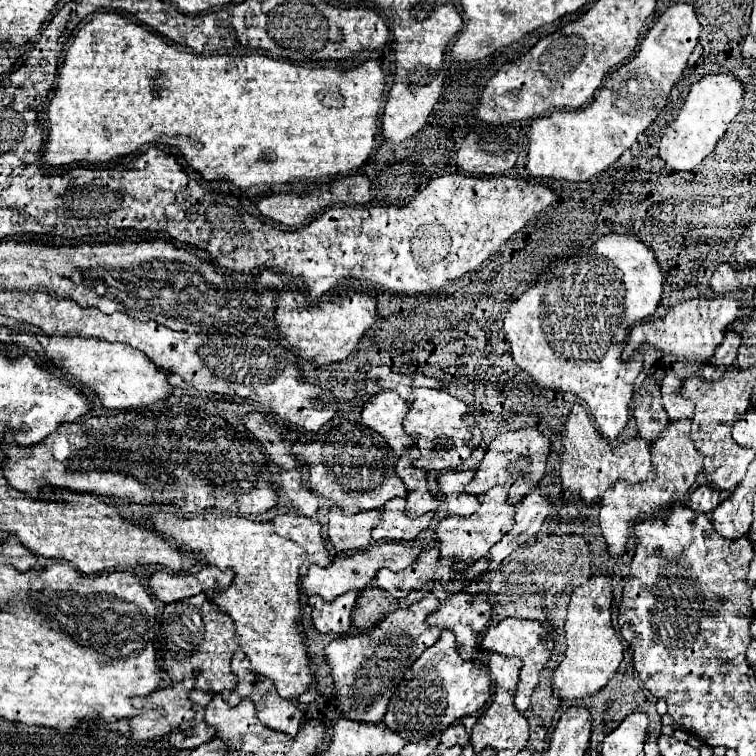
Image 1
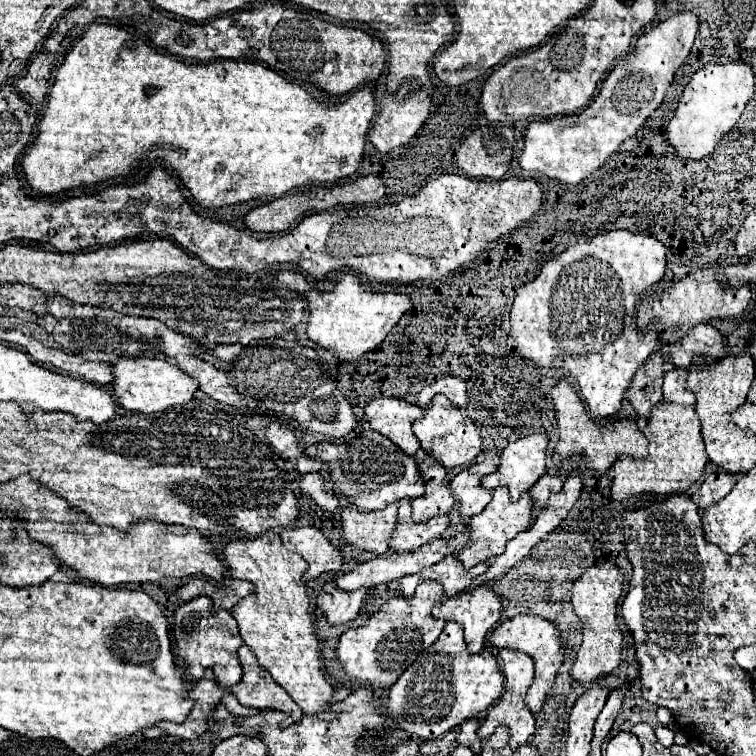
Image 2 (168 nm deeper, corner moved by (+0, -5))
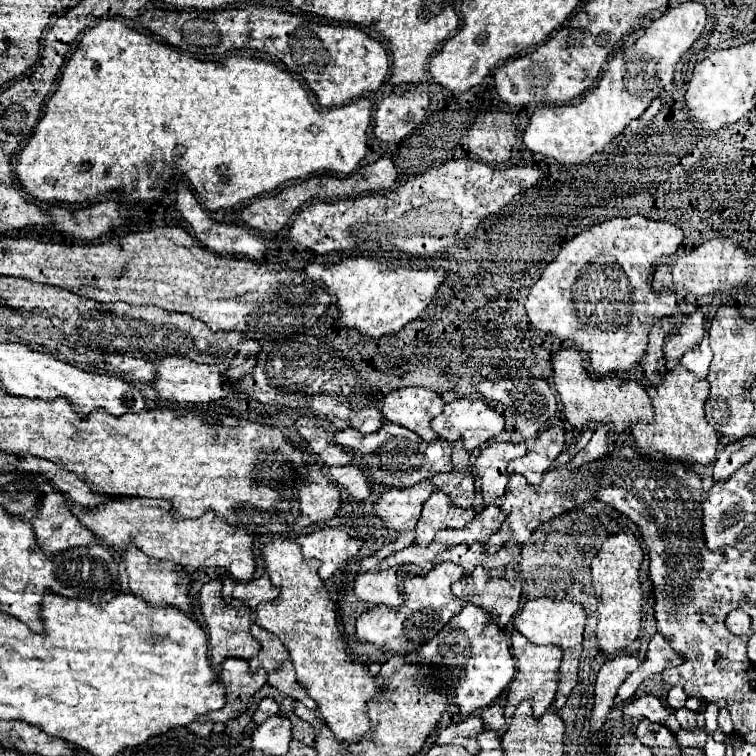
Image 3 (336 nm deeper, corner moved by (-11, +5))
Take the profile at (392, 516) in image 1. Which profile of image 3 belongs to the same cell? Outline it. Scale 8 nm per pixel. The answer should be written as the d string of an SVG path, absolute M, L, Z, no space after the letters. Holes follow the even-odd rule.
M436 490L424 504L422 516L416 524L416 544L428 546L434 532L442 528L464 528L474 514L472 508L460 508L442 490Z

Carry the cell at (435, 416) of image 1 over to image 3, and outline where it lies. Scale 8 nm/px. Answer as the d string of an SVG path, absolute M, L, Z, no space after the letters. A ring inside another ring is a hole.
M458 398L458 400L446 404L444 412L432 420L432 430L440 438L448 440L450 444L456 440L462 440L466 450L472 452L474 448L482 446L484 442L488 442L490 438L500 434L504 430L504 424L506 424L504 416L498 414L494 408L490 408L486 402L482 402L478 398Z

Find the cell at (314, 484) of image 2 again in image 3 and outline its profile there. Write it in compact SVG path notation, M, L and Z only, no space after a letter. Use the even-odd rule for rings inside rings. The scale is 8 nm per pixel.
M356 464L332 468L330 478L356 500L366 500L372 494L372 482L362 474L362 470Z

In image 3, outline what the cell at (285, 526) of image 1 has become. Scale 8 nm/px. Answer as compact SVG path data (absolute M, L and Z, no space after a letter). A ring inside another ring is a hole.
M320 528L312 534L298 536L296 542L300 544L306 558L322 560L318 570L322 580L328 580L346 560L356 556L362 546L360 540L350 538L338 528Z

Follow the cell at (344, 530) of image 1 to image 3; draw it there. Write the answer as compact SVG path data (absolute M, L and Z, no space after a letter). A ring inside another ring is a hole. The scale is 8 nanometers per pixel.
M432 480L418 482L412 488L392 488L380 496L380 502L374 506L374 512L390 530L414 530L422 506L434 490L436 486Z

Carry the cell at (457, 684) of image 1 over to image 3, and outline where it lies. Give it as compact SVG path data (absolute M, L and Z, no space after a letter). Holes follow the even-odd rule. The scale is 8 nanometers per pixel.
M466 604L430 642L420 648L420 656L438 664L450 674L448 688L452 700L460 708L460 716L468 716L478 708L490 706L514 678L514 658L510 654L506 634L496 624L496 618L480 606Z

